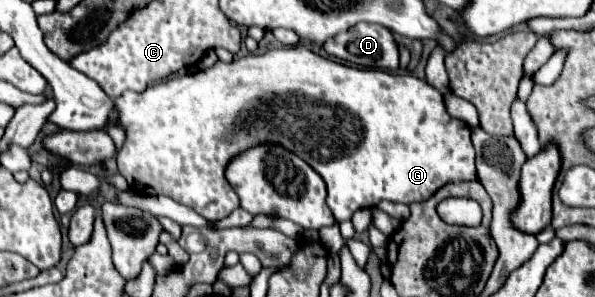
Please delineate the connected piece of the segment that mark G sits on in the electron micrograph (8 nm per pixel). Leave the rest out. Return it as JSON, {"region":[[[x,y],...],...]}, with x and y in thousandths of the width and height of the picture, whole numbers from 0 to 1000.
{"region":[[[514,158],[454,165],[440,185],[417,185],[417,192],[397,199],[390,212],[363,205],[363,219],[346,232],[346,239],[333,239],[326,253],[303,253],[303,259],[282,266],[279,279],[255,286],[239,313],[208,306],[198,333],[192,333],[192,367],[195,367],[198,387],[192,394],[188,428],[202,428],[212,448],[208,495],[198,515],[198,576],[215,609],[218,636],[235,650],[235,657],[279,657],[279,663],[292,670],[296,684],[306,684],[306,690],[326,704],[333,724],[346,731],[350,744],[380,737],[393,704],[403,697],[403,670],[400,670],[400,657],[390,657],[390,630],[380,609],[376,576],[393,529],[400,529],[410,508],[417,508],[424,495],[434,495],[434,488],[471,488],[481,508],[511,535],[545,603],[545,616],[551,630],[548,684],[558,704],[565,744],[571,744],[571,751],[588,744],[595,710],[632,697],[639,677],[692,690],[692,684],[703,684],[703,677],[716,677],[719,663],[726,663],[726,650],[733,650],[750,616],[803,603],[800,562],[797,562],[797,488],[790,475],[790,428],[780,407],[760,394],[750,374],[746,327],[736,300],[729,300],[716,273],[706,273],[706,266],[692,259],[687,246],[672,253],[642,232],[598,232],[598,226],[588,226],[588,219],[578,219],[578,212],[568,212],[568,205],[558,205],[558,199],[545,199],[545,192],[524,178]]]}

